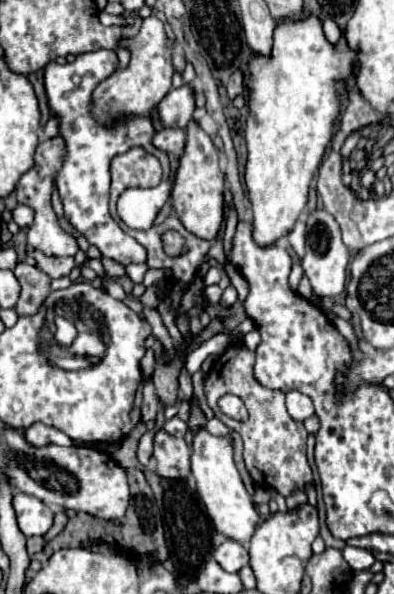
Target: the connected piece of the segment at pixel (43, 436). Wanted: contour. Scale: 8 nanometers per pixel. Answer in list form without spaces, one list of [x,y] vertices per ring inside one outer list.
[[[34,423],[32,427],[28,427],[24,431],[24,437],[36,449],[46,447],[50,443],[54,443],[54,445],[72,445],[72,439],[68,435],[64,435],[62,431],[58,431],[54,427],[46,427],[44,423]]]

